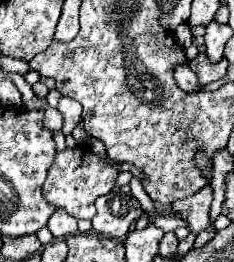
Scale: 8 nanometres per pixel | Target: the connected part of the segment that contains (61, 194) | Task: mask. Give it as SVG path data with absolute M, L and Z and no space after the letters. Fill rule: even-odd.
M79 145L75 149L65 149L61 153L57 153L47 181L43 183L43 195L49 203L53 203L55 207L63 207L69 215L73 215L75 219L93 219L95 215L95 199L109 193L113 187L117 171L113 167L107 167L95 153L89 151L87 145ZM59 165L67 165L61 173L59 173Z

